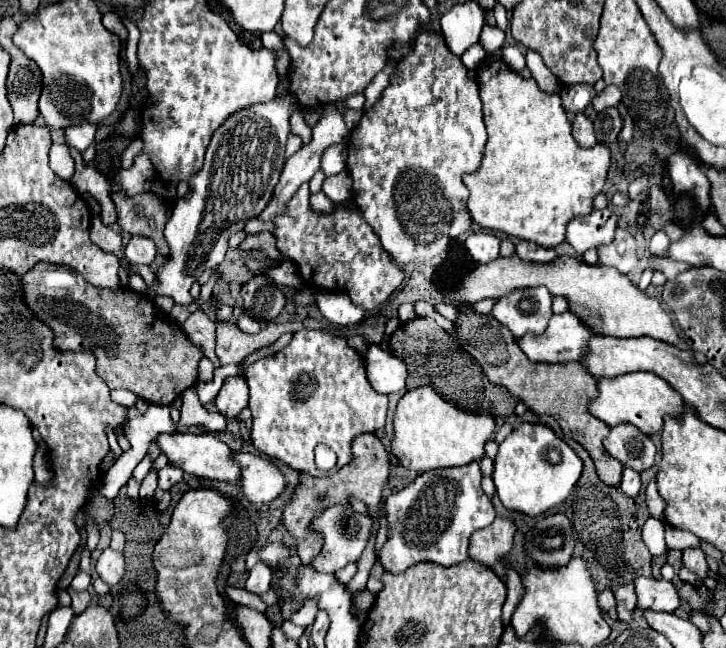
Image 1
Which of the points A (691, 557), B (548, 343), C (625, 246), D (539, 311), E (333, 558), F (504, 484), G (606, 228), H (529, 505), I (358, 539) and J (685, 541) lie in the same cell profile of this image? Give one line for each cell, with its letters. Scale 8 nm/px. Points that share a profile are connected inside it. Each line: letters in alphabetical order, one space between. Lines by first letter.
A
B
C
D
E I
F H
G
J

